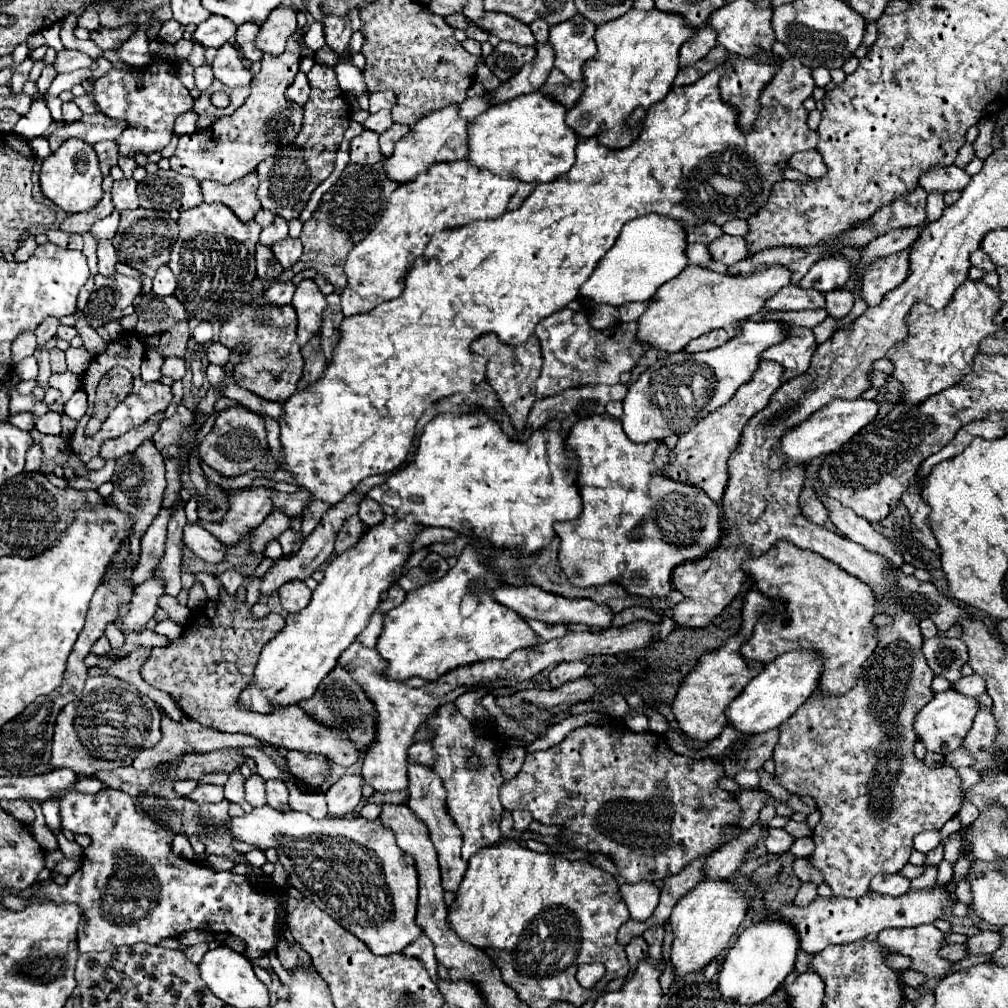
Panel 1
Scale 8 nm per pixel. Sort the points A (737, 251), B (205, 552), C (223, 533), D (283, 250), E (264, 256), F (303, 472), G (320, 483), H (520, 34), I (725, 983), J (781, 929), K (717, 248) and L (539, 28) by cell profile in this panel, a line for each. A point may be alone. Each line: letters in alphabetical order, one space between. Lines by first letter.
A K
B
C
D
E
F G
H
I J
L

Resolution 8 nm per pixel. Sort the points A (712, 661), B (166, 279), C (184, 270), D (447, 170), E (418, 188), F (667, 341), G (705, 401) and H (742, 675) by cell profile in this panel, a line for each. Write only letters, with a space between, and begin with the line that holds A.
A H
B
C
D E
F
G

